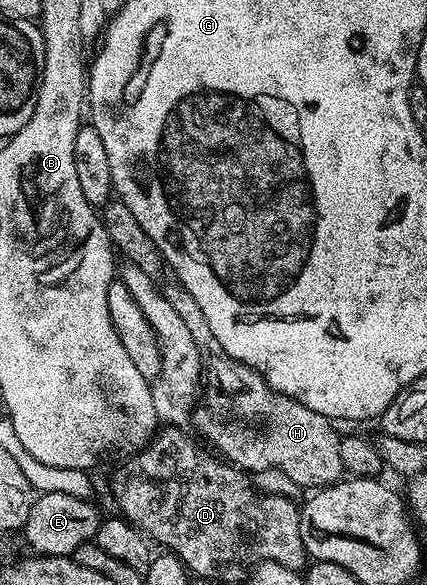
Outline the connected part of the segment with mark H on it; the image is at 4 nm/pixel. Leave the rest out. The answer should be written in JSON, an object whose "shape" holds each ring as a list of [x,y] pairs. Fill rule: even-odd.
{"shape":[[[180,283],[164,286],[163,292],[167,303],[175,307],[175,312],[183,319],[187,331],[191,331],[191,339],[195,339],[195,347],[201,356],[201,372],[203,384],[199,390],[199,400],[191,413],[191,425],[194,425],[211,444],[212,448],[224,460],[237,468],[246,471],[260,471],[263,469],[278,469],[287,479],[291,479],[302,490],[316,491],[327,485],[334,485],[342,480],[345,468],[343,459],[339,459],[339,443],[341,437],[332,420],[319,411],[311,411],[311,407],[303,407],[295,399],[275,391],[261,375],[247,367],[242,361],[231,359],[223,347],[219,347],[219,339],[211,335],[211,327],[203,311],[199,311],[199,303],[191,299],[191,295]]]}

